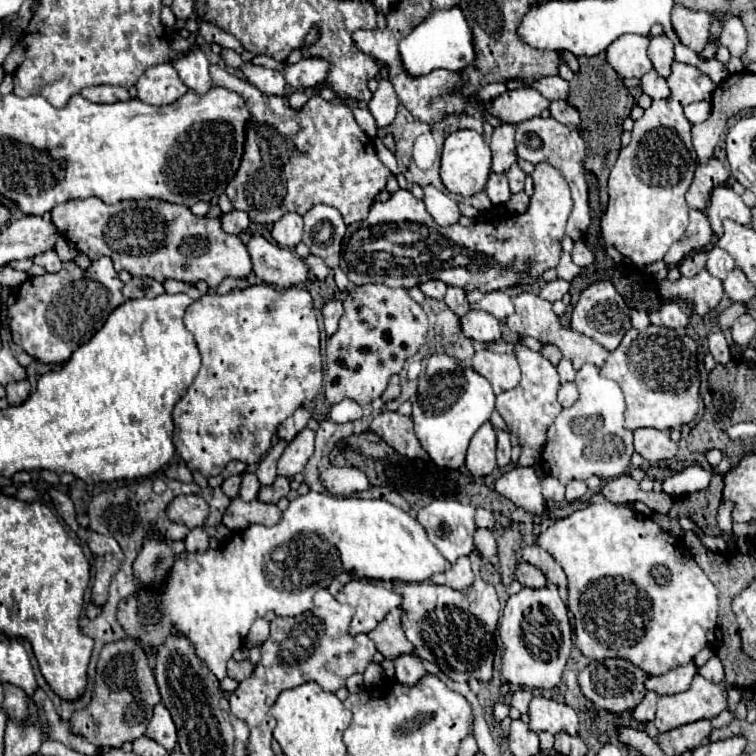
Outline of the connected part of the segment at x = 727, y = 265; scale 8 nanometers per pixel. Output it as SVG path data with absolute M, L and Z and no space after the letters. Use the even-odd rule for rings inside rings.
M718 245L712 247L708 253L706 271L710 271L710 275L714 275L718 279L726 279L732 269L736 269L736 261L732 259L732 255L728 251L720 249Z

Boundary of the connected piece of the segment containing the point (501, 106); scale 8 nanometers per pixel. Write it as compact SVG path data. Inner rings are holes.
M520 87L514 91L506 91L490 105L478 105L484 113L496 115L504 123L522 123L532 117L538 117L544 109L548 109L550 101L542 97L538 91L528 91L528 87Z

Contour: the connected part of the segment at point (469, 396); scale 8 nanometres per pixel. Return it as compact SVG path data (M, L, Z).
M434 353L428 357L426 375L418 381L416 401L412 403L412 421L424 451L438 467L460 469L464 465L468 443L480 425L490 419L494 399L496 395L488 379L472 367L462 367L446 353Z

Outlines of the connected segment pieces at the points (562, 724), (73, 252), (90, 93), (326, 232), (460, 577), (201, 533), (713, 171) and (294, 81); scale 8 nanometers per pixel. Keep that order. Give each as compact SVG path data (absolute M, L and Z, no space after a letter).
M534 697L530 703L530 729L534 733L568 733L568 735L578 735L578 715L576 711L566 705L566 703L558 703L546 697Z
M60 237L60 239L56 241L54 251L58 253L58 257L60 257L62 261L72 261L72 259L78 255L78 249L76 249L68 239L64 239L64 237Z
M94 85L86 87L80 93L84 99L92 103L116 103L116 101L128 101L130 93L126 87L116 87L116 85Z
M314 205L304 215L304 243L310 253L322 257L328 267L338 267L344 231L346 225L340 211L330 205Z
M468 557L458 559L448 571L444 571L440 575L434 575L432 581L434 583L440 583L440 585L446 585L450 589L456 589L456 591L466 593L470 589L470 585L474 583L474 571L472 571L470 559Z
M194 527L184 539L186 551L206 551L210 547L210 535L204 527Z
M712 157L706 165L698 165L694 173L694 181L686 193L686 203L692 209L704 211L710 203L710 195L718 185L724 185L728 181L726 167Z
M302 59L296 65L288 65L284 77L294 87L316 87L326 79L326 71L330 71L330 63L326 59Z

